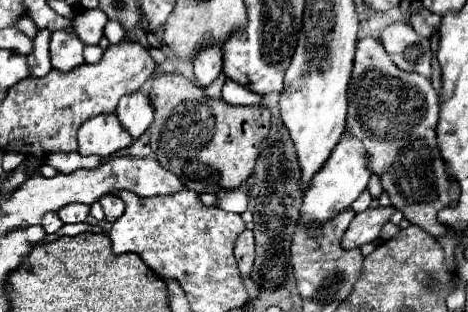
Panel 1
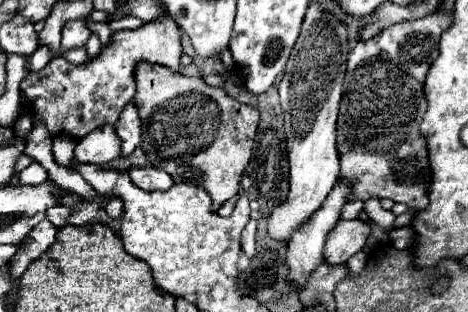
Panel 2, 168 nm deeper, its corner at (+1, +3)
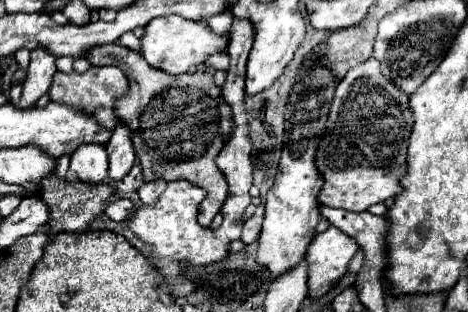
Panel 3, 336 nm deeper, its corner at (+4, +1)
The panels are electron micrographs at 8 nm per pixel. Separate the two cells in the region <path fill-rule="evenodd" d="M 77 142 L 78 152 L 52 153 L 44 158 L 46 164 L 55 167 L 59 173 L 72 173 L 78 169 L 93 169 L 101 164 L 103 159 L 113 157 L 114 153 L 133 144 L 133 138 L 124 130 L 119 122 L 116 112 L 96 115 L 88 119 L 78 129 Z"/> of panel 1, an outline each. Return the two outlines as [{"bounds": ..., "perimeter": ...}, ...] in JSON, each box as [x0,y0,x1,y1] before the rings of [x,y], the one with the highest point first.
[{"bounds":[78,112,133,159],"perimeter":[[[116,112],[96,115],[78,129],[78,153],[84,156],[98,155],[106,159],[133,144],[133,138],[124,130]]]},{"bounds":[44,152,101,173],"perimeter":[[[78,152],[52,153],[44,158],[46,164],[55,167],[59,173],[72,173],[78,169],[93,169],[101,164],[98,155],[84,156]]]}]

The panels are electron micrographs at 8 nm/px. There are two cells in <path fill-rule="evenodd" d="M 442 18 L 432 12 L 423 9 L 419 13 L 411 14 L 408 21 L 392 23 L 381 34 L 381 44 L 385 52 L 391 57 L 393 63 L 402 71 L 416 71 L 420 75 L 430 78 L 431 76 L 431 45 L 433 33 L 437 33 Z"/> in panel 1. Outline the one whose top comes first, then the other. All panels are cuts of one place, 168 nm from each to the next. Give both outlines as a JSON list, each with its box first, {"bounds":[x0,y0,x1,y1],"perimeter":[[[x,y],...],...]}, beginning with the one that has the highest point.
[{"bounds":[408,9,442,39],"perimeter":[[[423,9],[419,13],[411,14],[408,23],[419,36],[425,39],[431,39],[433,33],[437,33],[441,25],[442,18],[432,12]]]},{"bounds":[381,21,431,76],"perimeter":[[[408,21],[392,23],[381,34],[381,44],[393,63],[402,71],[431,76],[430,40],[419,36]]]}]

